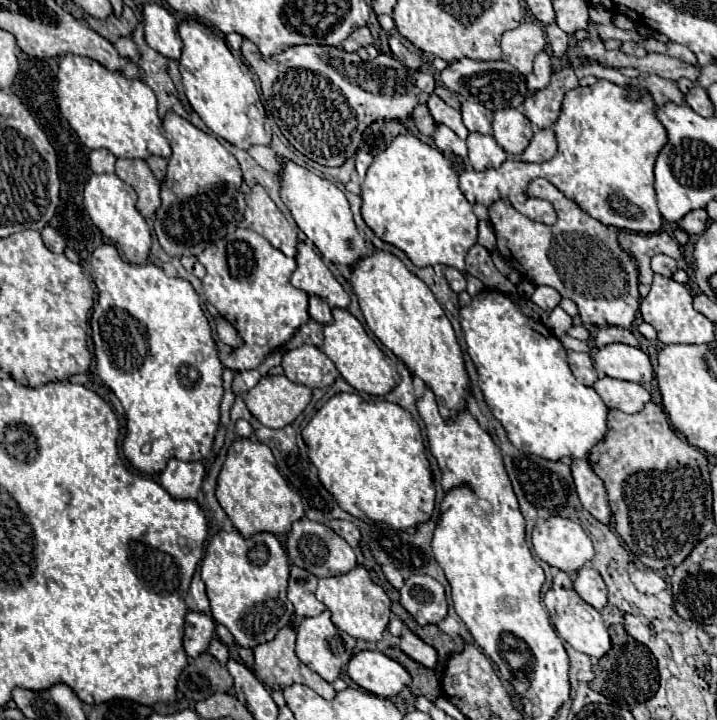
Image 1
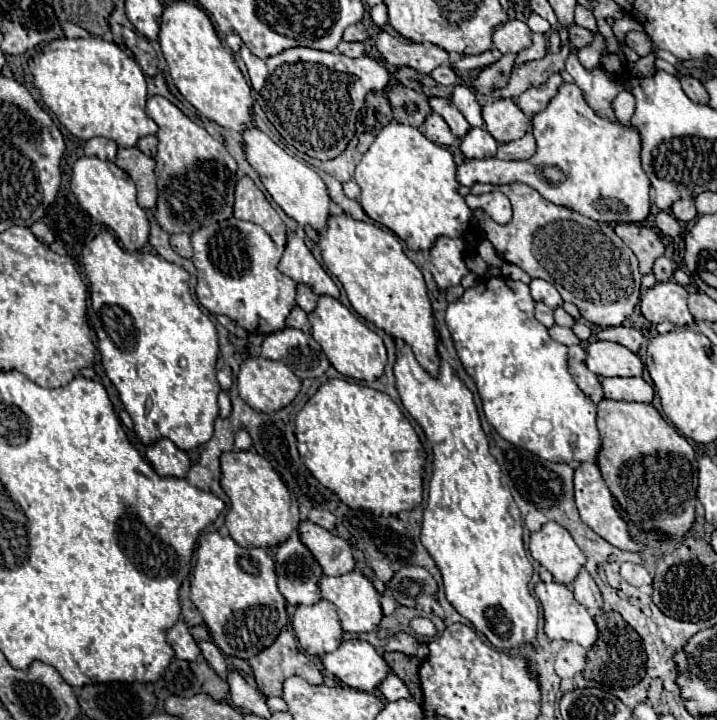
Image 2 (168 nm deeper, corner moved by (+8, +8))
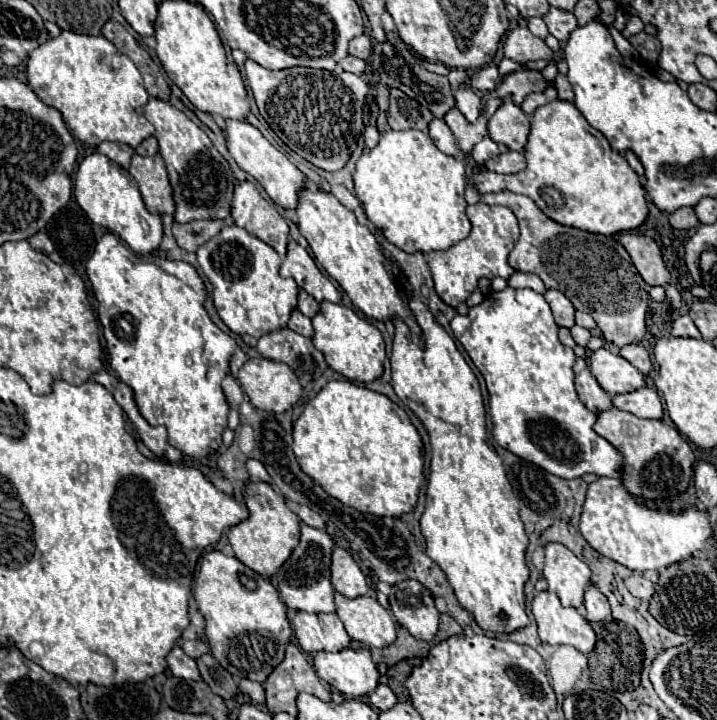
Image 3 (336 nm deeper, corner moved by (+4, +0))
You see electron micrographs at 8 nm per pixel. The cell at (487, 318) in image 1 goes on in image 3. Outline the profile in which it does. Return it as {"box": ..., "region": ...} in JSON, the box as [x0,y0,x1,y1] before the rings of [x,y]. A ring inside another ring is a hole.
{"box":[451,286,623,478],"region":[[[507,286],[507,288],[501,290],[501,292],[489,292],[489,296],[485,296],[485,300],[483,300],[479,306],[469,308],[469,314],[465,314],[465,316],[457,314],[457,316],[451,320],[451,330],[453,330],[453,336],[463,344],[465,352],[469,354],[469,358],[473,360],[473,364],[477,366],[477,370],[483,374],[483,378],[485,378],[485,382],[487,382],[487,390],[489,390],[489,410],[491,410],[491,422],[493,422],[493,438],[495,438],[495,442],[497,442],[499,446],[511,450],[513,454],[517,454],[517,456],[523,458],[523,460],[529,460],[529,462],[541,466],[543,470],[547,470],[547,472],[551,472],[551,474],[555,474],[555,476],[559,476],[559,478],[579,478],[579,476],[583,476],[583,474],[587,474],[587,472],[597,474],[597,476],[611,476],[611,478],[619,478],[619,476],[621,476],[621,466],[623,466],[621,454],[619,454],[619,452],[615,450],[615,446],[611,446],[605,438],[601,438],[601,436],[597,436],[597,434],[593,432],[593,424],[595,424],[597,416],[595,416],[591,410],[587,410],[585,404],[581,404],[581,400],[577,398],[575,384],[573,384],[573,378],[575,378],[575,376],[573,376],[573,370],[571,370],[571,366],[575,364],[575,354],[573,354],[571,348],[563,346],[563,344],[559,342],[559,338],[557,338],[559,326],[555,324],[553,314],[551,314],[551,308],[549,308],[549,304],[545,302],[543,294],[539,294],[539,292],[535,292],[535,290],[529,290],[529,288],[523,288],[523,290],[521,290],[521,288],[511,288],[511,286]]]}

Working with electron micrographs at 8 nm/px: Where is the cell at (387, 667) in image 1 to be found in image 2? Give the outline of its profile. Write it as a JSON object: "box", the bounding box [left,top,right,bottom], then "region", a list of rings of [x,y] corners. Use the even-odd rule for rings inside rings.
{"box":[321,640,389,692],"region":[[[365,640],[341,642],[335,652],[323,654],[321,662],[343,684],[365,692],[373,692],[389,674],[387,662]]]}

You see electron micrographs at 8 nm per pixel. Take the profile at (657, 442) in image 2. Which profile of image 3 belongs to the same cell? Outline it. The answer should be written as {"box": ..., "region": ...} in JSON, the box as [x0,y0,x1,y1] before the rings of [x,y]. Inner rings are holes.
{"box":[593,408,695,502],"region":[[[611,408],[597,416],[593,430],[611,442],[623,456],[621,482],[625,490],[639,502],[667,502],[685,492],[693,478],[695,454],[689,442],[679,434],[675,426],[665,424],[663,420],[645,420],[629,412]]]}

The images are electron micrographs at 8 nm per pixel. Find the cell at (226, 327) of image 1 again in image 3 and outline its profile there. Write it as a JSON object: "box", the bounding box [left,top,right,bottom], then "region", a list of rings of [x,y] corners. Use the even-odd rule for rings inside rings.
{"box":[289,310,313,338],"region":[[[293,310],[291,312],[291,320],[289,320],[289,328],[303,334],[305,338],[311,338],[313,336],[313,326],[311,326],[311,320],[307,316],[303,316],[299,310]]]}

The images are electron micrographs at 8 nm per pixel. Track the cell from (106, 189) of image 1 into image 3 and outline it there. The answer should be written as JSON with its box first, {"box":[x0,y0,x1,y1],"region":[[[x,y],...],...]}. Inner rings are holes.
{"box":[73,154,163,254],"region":[[[91,154],[83,158],[83,162],[77,168],[75,174],[75,186],[73,194],[77,198],[77,204],[85,210],[85,214],[91,218],[93,224],[99,224],[107,230],[111,230],[115,236],[119,236],[135,254],[147,254],[153,252],[163,236],[163,226],[161,218],[151,214],[143,200],[141,192],[131,178],[131,174],[121,168],[119,164],[111,162],[103,154]]]}

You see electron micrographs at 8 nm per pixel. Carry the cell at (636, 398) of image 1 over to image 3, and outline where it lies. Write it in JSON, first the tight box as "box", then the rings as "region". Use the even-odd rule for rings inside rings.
{"box":[613,386,663,418],"region":[[[643,386],[639,390],[633,390],[627,394],[615,394],[613,406],[619,410],[625,410],[625,412],[631,412],[639,418],[661,418],[663,416],[663,406],[661,406],[659,394],[649,386]]]}

